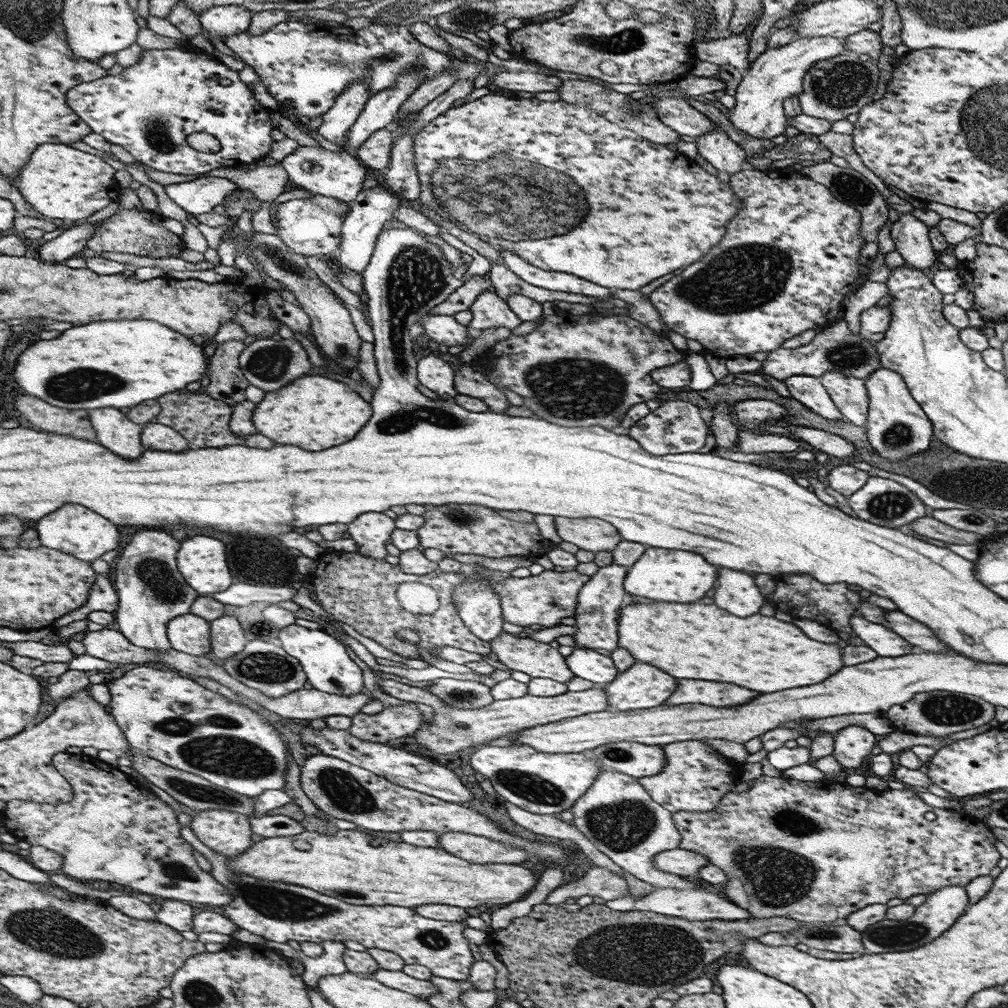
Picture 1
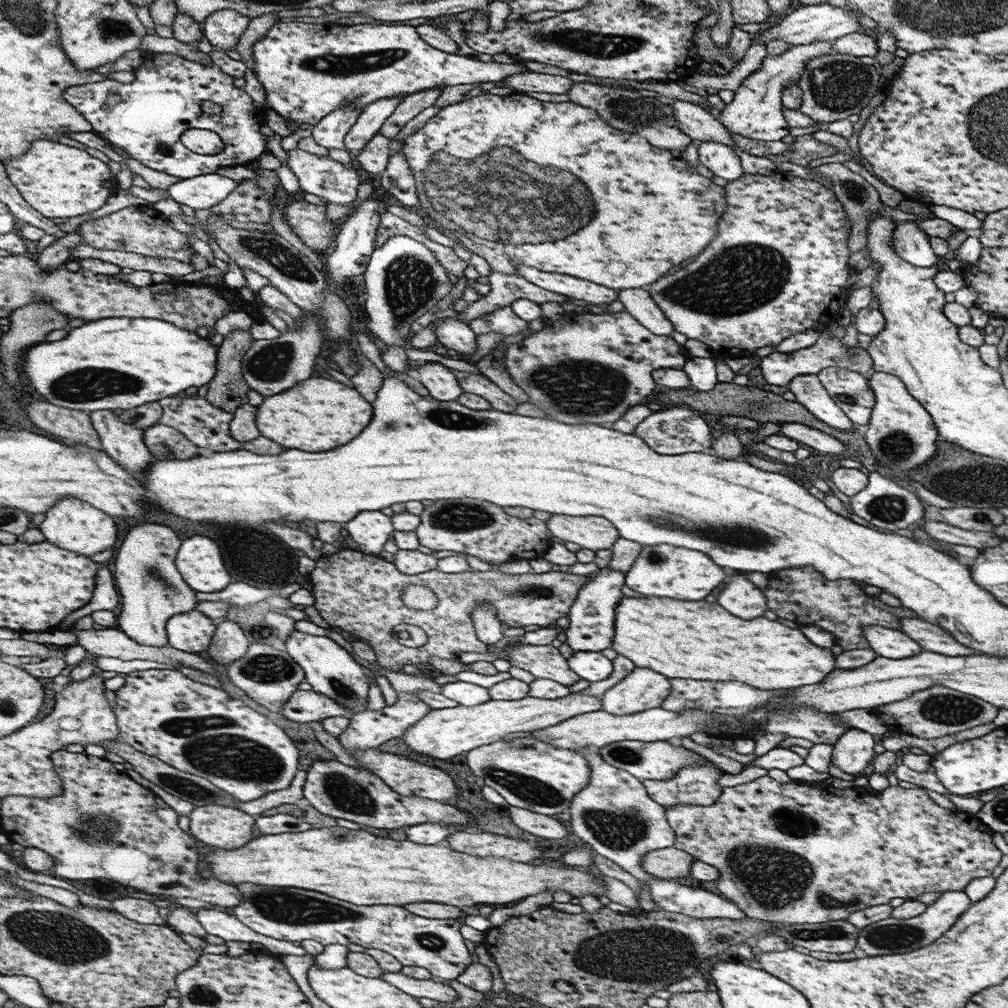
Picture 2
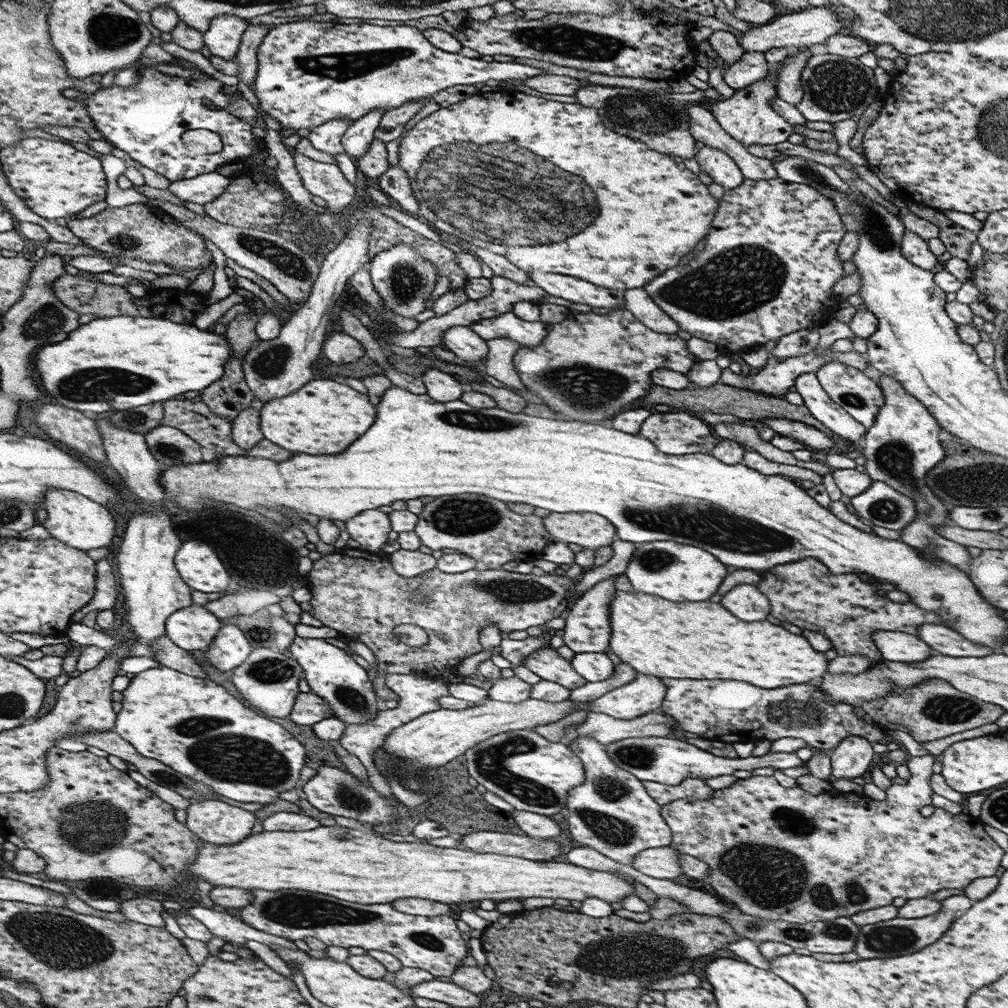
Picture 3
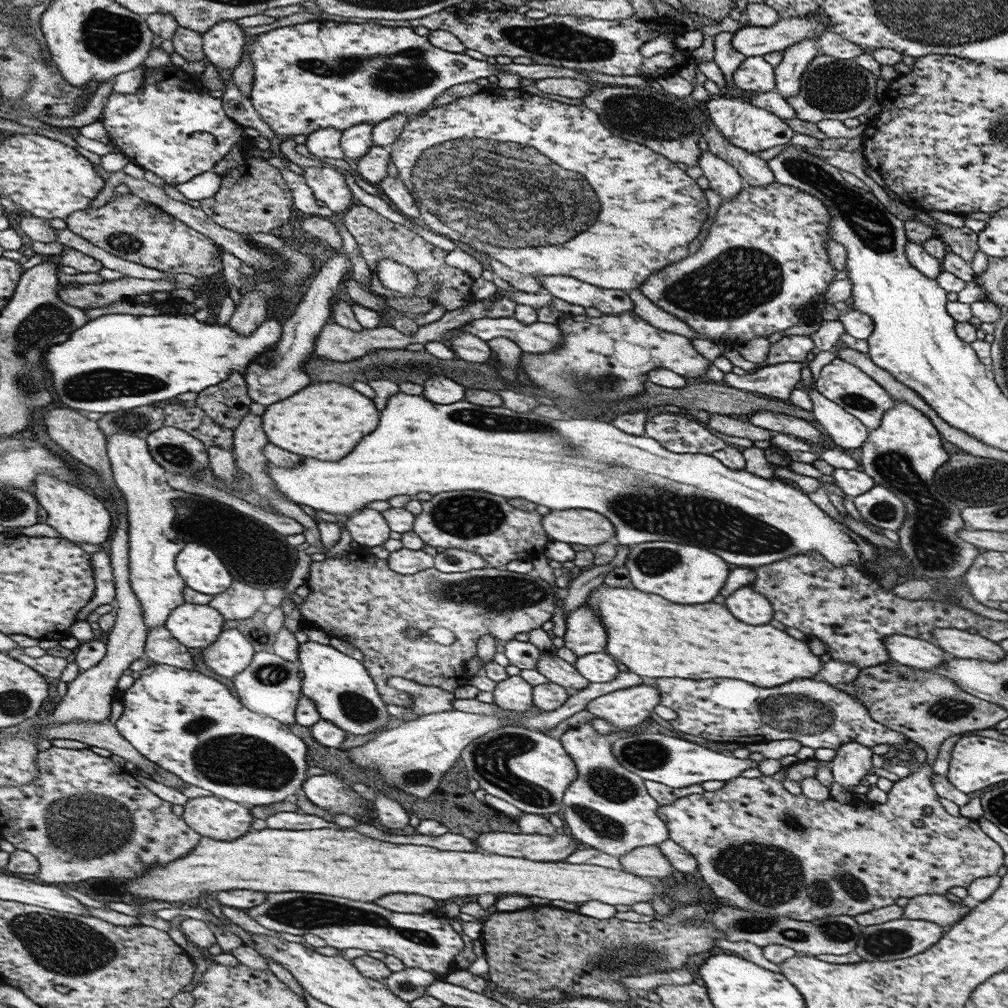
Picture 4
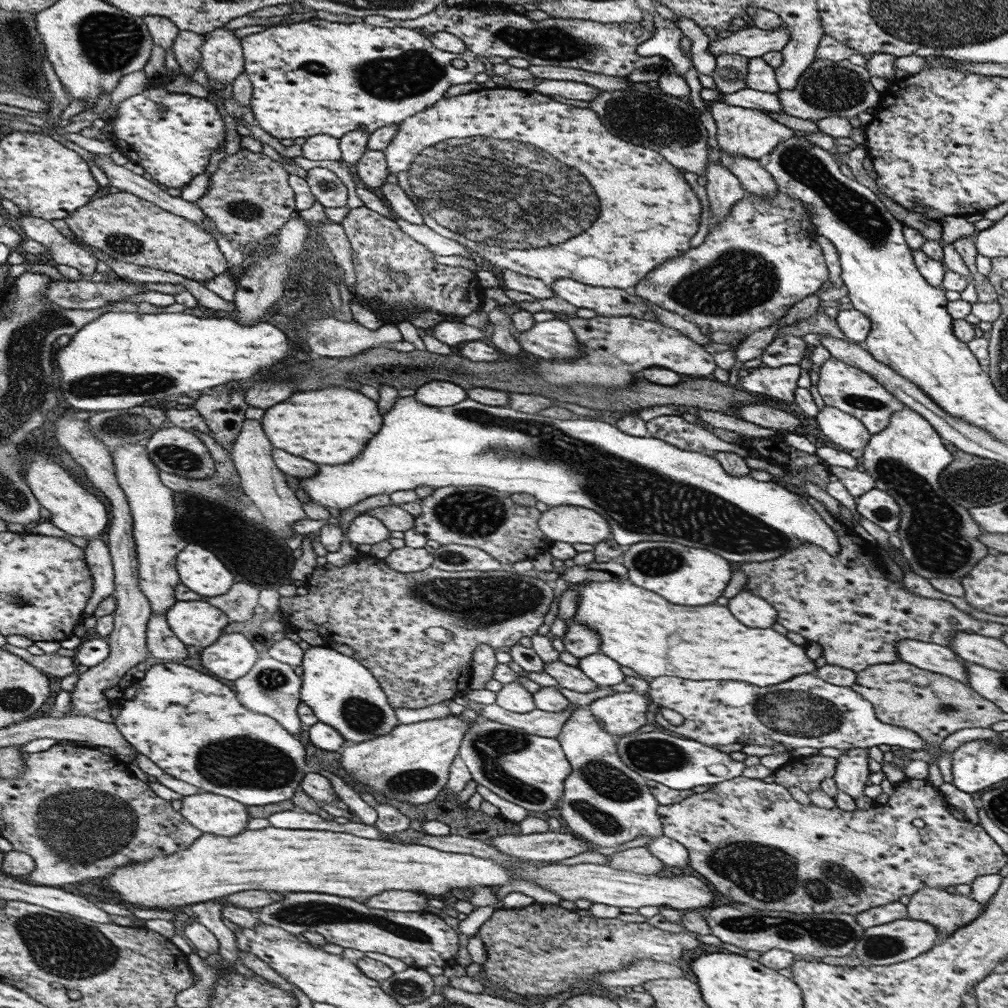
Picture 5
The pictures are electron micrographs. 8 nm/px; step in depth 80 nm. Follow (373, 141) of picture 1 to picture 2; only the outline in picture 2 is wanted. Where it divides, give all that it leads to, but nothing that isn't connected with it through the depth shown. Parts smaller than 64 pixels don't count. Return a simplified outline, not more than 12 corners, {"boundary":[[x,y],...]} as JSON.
{"boundary":[[377,133],[356,154],[366,178],[388,166],[390,139]]}

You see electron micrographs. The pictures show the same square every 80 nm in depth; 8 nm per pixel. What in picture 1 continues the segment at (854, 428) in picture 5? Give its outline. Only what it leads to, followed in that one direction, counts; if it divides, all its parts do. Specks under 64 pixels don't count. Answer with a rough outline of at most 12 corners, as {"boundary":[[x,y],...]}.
{"boundary":[[814,376],[784,380],[790,397],[816,415],[846,421]]}

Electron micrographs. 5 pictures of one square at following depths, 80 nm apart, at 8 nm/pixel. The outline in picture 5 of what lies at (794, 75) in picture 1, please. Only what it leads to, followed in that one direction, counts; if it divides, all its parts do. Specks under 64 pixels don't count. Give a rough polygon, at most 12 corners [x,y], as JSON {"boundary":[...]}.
{"boundary":[[707,106],[719,148],[764,161],[797,134],[763,111]]}

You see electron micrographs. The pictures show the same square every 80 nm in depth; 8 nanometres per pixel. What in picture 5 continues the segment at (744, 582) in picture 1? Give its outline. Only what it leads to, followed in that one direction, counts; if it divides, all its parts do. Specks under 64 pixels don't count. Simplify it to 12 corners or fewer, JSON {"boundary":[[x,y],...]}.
{"boundary":[[740,592],[730,612],[750,628],[770,628],[777,610],[763,598]]}

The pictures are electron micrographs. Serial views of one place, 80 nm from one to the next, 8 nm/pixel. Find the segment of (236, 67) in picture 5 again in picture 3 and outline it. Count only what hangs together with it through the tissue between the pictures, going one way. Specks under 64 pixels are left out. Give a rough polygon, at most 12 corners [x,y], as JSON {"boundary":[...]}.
{"boundary":[[216,16],[203,32],[212,55],[234,61],[249,26]]}

